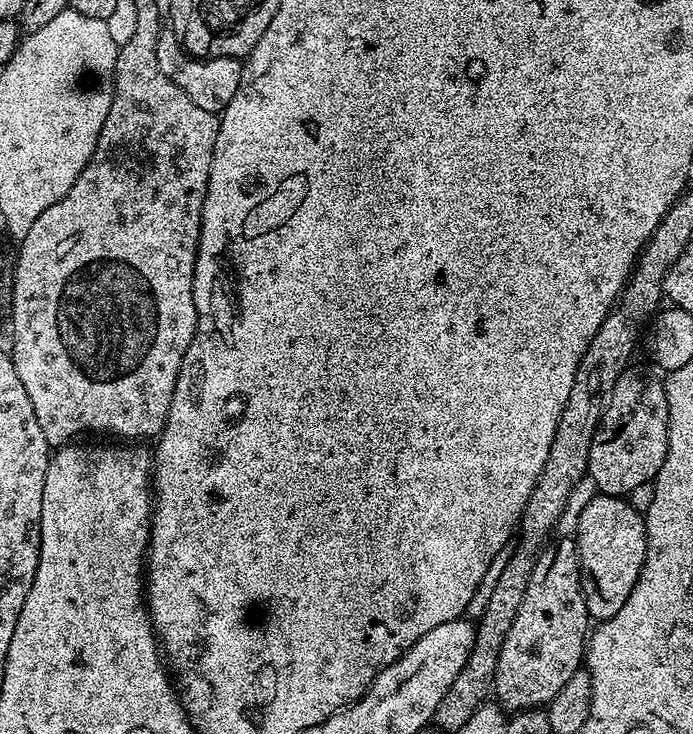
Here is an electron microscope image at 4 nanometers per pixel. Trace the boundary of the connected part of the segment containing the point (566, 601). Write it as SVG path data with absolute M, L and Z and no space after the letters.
M572 538L555 540L537 555L536 565L526 586L526 598L522 598L514 626L510 626L510 634L506 634L506 642L502 642L502 654L498 654L498 670L494 674L492 690L495 703L508 714L524 712L528 708L543 709L552 701L554 694L558 694L558 690L562 690L562 686L566 686L566 682L570 682L570 678L581 671L586 660L590 617L580 585L580 559L576 542Z

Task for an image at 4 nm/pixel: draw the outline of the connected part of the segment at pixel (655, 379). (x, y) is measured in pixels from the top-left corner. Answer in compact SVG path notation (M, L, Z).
M639 362L633 363L618 378L614 390L608 399L606 410L600 419L598 430L594 434L594 442L590 442L590 458L588 459L587 479L594 485L601 496L627 497L634 486L653 483L662 470L662 462L666 462L668 453L668 403L661 373L655 367L643 368Z

